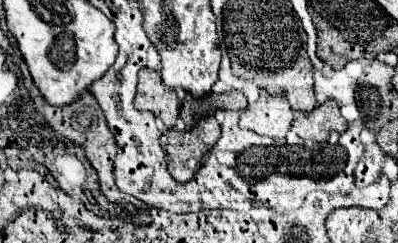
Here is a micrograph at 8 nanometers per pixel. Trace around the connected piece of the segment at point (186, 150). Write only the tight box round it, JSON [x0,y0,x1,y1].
[162,116,220,182]

